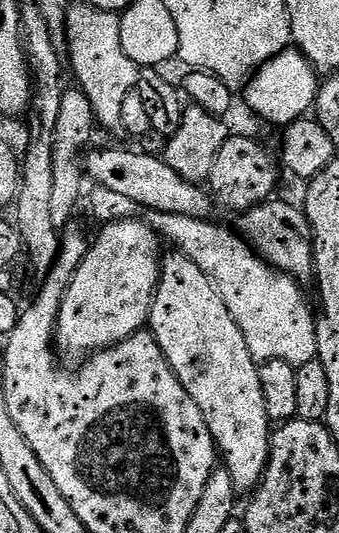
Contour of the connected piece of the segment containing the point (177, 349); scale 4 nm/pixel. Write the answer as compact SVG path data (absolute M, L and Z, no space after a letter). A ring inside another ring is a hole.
M173 252L170 258L168 255L162 261L161 283L157 285L147 326L175 376L191 400L199 404L199 412L203 412L203 420L207 420L213 442L223 455L223 469L231 476L238 495L252 495L269 467L271 441L271 423L267 404L263 400L263 384L259 384L259 364L251 356L239 324L235 324L231 312L227 312L227 304L223 304L213 281L187 255Z

